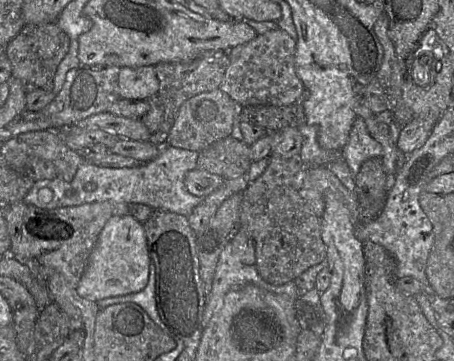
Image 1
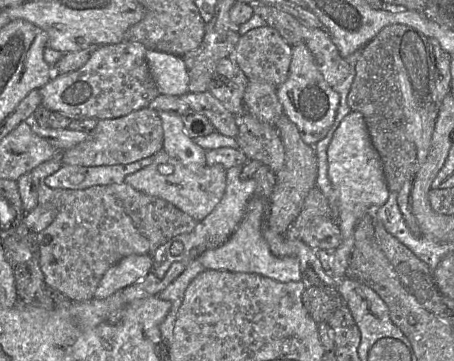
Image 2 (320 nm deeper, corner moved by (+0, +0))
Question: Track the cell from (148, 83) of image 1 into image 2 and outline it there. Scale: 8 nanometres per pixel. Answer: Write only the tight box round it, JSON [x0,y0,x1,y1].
[146,50,190,97]

